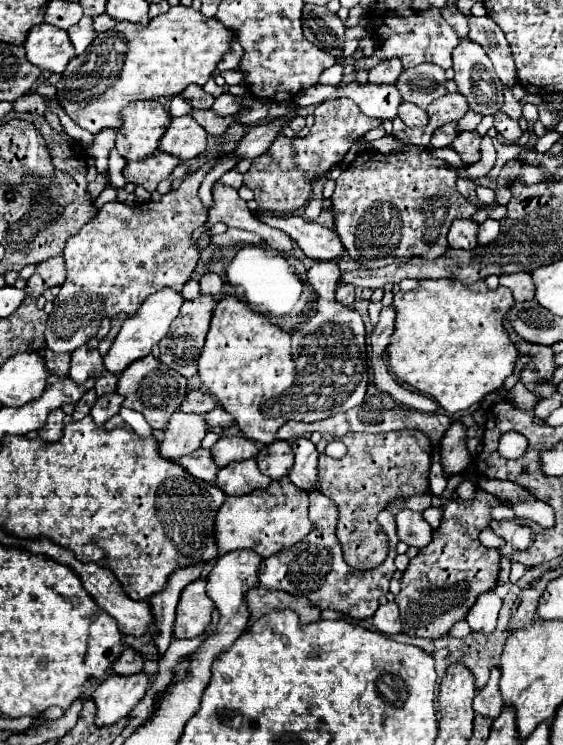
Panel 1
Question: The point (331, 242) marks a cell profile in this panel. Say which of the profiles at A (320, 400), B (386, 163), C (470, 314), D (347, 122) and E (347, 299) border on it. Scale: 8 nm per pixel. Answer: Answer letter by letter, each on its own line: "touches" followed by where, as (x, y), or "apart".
A: touches (325, 261)
B: touches (340, 241)
C: apart
D: touches (266, 212)
E: apart

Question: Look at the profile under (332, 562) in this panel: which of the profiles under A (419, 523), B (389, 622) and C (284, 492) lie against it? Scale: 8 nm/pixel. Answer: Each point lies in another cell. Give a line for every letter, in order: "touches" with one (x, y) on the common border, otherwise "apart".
A: touches (396, 527)
B: touches (375, 610)
C: touches (299, 540)

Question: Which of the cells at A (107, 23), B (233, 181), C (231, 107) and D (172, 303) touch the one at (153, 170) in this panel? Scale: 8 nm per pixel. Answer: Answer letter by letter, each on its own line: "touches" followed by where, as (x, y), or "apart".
A: apart
B: apart
C: apart
D: apart

